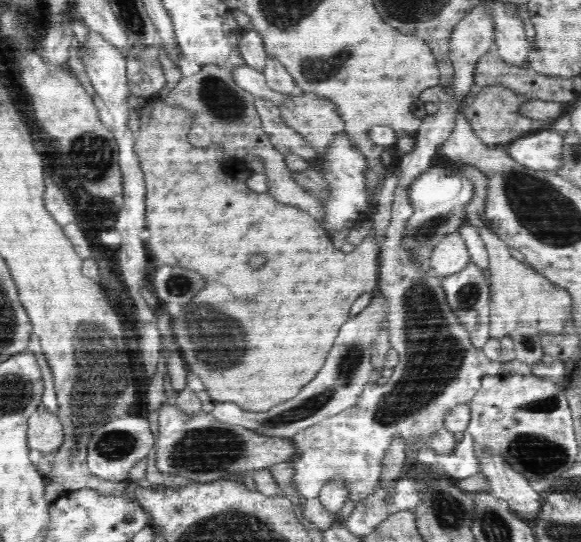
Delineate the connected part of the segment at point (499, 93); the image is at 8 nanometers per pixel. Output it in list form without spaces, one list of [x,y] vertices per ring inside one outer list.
[[[484,86],[477,88],[477,95],[467,106],[465,111],[468,123],[472,125],[472,131],[478,139],[486,145],[508,144],[518,137],[537,130],[543,130],[548,123],[538,119],[532,119],[518,113],[518,108],[528,102],[528,95],[520,95],[502,86]]]

